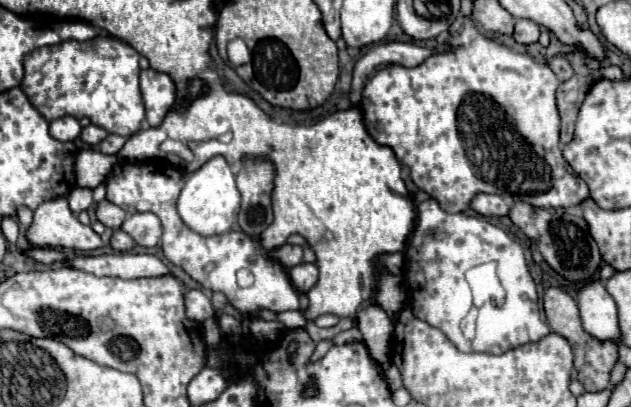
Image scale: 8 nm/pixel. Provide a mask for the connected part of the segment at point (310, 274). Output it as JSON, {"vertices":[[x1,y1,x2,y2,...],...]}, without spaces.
{"vertices":[[298,264,288,270,288,276,294,288,300,294,306,294,318,282,318,266,316,264]]}

